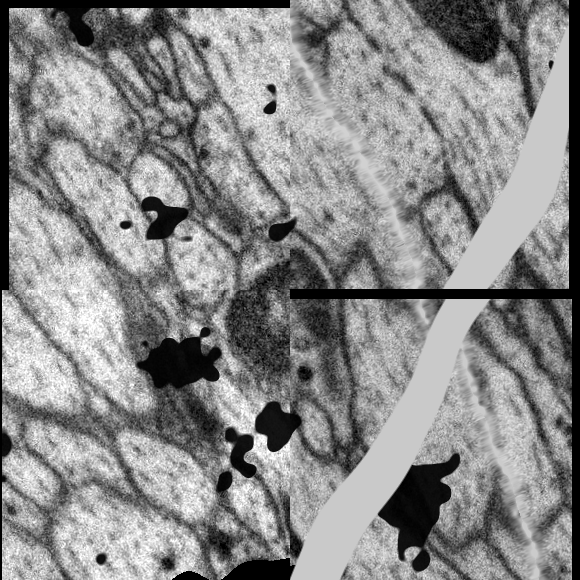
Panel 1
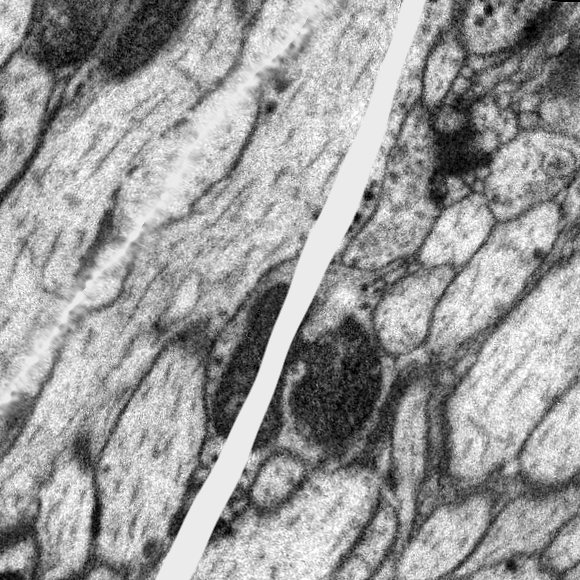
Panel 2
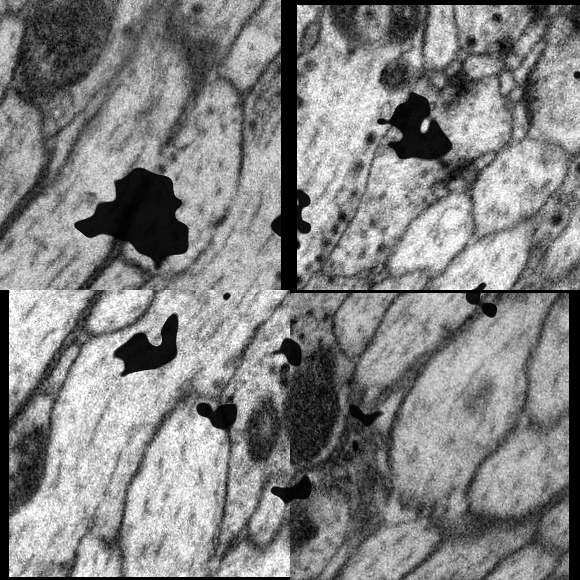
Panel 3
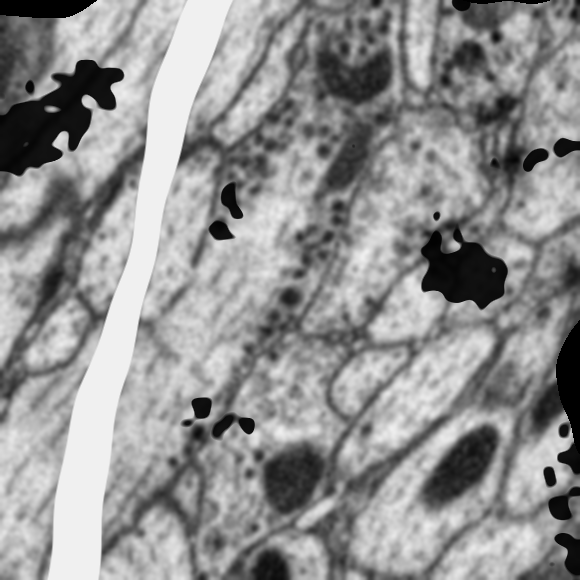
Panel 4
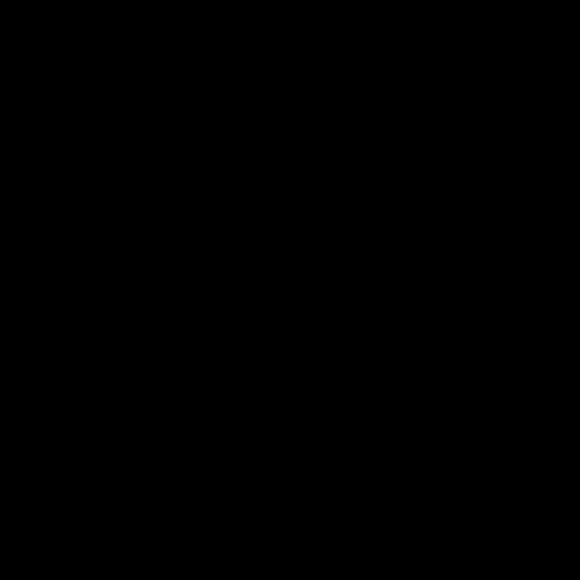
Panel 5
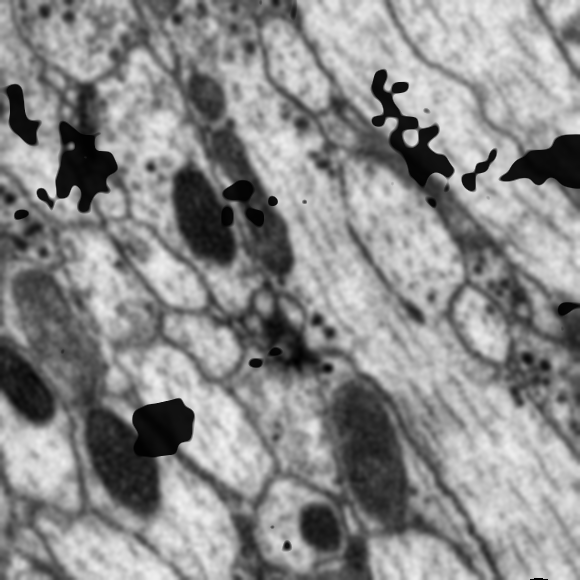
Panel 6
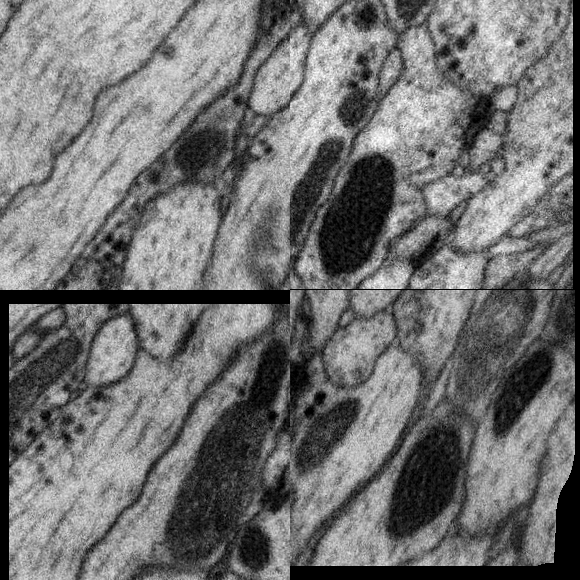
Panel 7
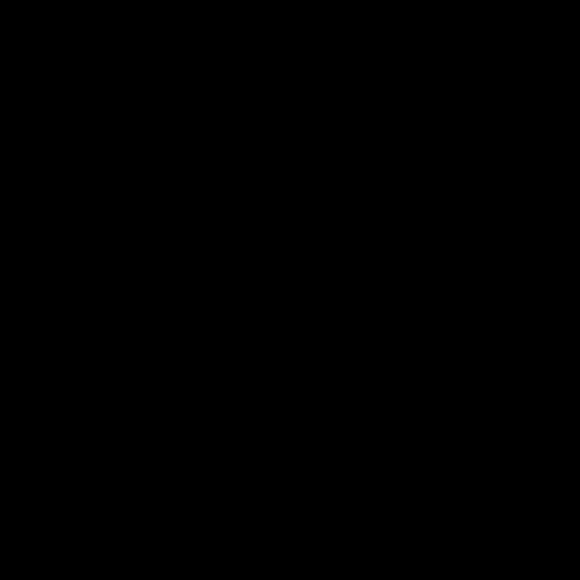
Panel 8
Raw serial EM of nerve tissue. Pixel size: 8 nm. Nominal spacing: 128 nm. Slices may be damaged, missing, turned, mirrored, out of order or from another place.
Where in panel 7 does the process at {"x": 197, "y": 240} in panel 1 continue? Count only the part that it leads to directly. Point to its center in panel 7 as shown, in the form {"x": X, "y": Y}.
{"x": 350, "y": 357}

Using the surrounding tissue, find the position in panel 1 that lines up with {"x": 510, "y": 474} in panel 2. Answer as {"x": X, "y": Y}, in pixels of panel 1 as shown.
{"x": 111, "y": 432}

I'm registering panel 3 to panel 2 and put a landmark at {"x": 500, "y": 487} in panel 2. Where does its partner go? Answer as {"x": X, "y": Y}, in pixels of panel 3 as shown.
{"x": 462, "y": 492}

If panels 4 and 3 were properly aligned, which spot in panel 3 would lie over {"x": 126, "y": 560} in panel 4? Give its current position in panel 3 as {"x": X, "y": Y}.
{"x": 157, "y": 510}

